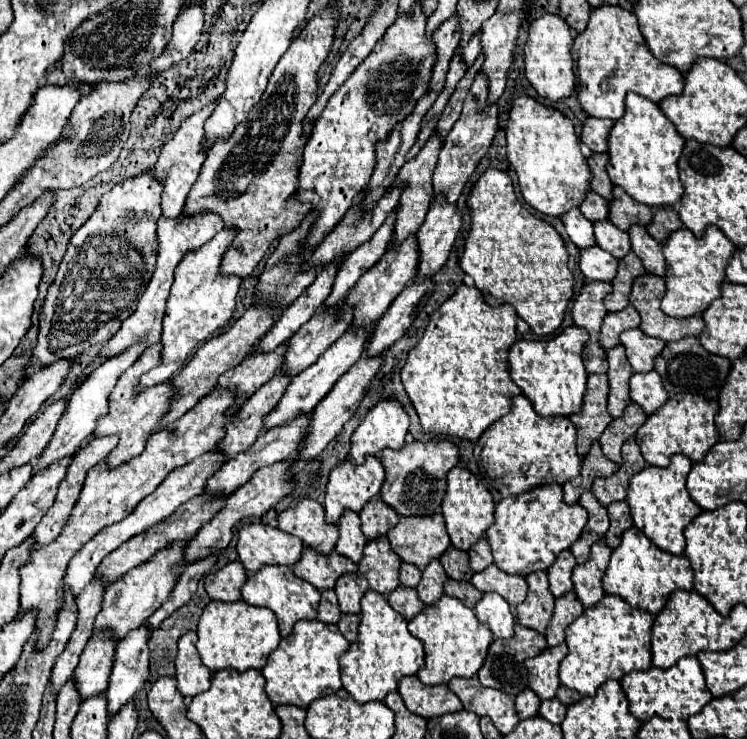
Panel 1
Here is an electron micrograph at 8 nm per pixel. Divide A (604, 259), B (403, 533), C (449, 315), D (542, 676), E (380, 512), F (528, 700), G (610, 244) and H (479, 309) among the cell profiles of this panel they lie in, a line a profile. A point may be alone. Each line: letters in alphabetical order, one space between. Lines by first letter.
A
B
C H
D
E
F
G

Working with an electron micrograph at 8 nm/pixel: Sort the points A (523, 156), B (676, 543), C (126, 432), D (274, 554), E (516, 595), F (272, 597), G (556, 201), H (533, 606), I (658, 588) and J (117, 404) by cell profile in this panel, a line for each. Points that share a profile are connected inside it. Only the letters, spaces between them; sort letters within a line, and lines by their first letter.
A G
B
C J
D
E
F
H
I

